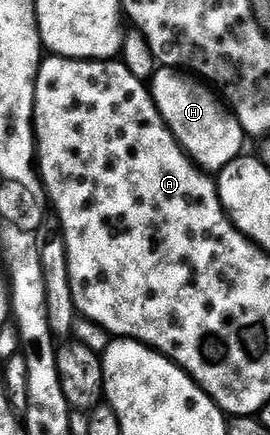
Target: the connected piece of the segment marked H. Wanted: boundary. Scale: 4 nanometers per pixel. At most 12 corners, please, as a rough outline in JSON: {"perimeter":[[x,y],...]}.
{"perimeter":[[181,69],[148,88],[199,169],[217,175],[248,141],[225,100]]}

